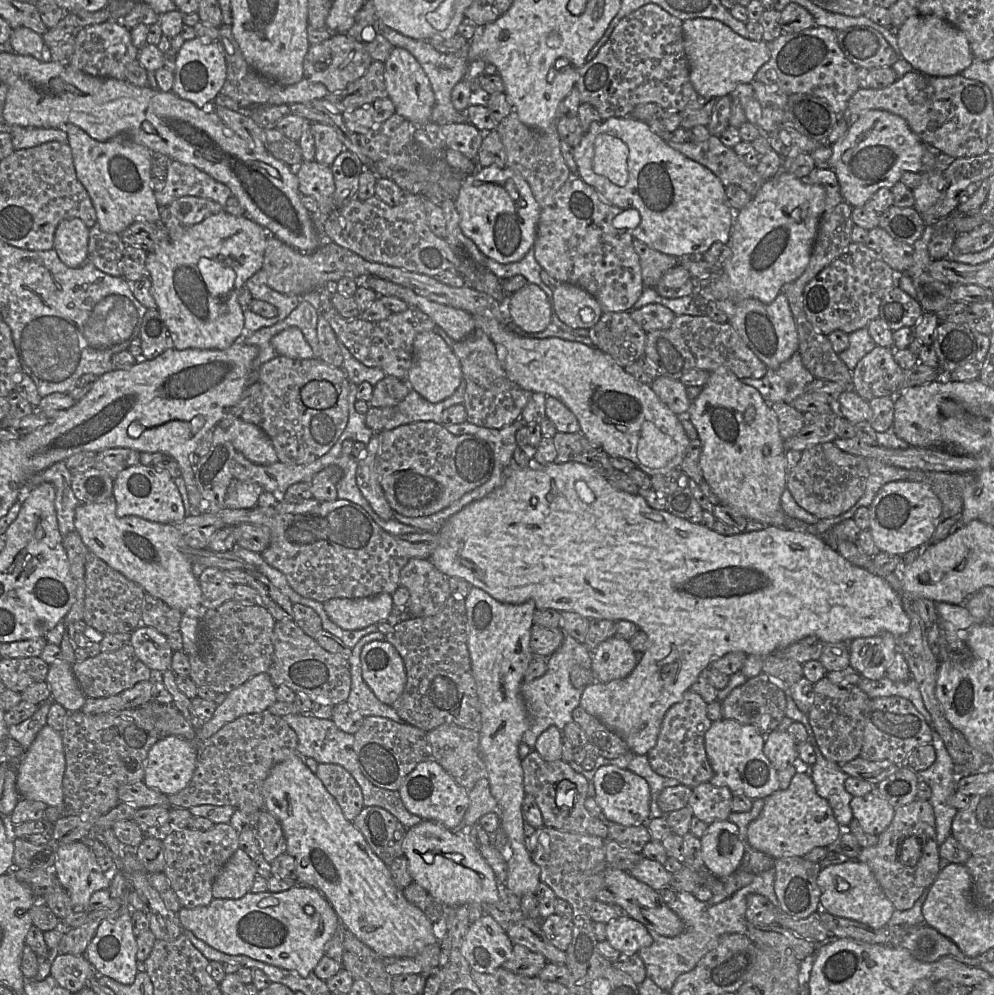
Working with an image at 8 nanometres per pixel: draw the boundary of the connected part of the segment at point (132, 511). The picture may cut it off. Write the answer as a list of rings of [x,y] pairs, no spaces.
[[[138,464],[122,470],[113,480],[113,498],[119,517],[134,515],[163,524],[182,522],[186,518],[183,500],[174,479],[167,471],[152,466]]]

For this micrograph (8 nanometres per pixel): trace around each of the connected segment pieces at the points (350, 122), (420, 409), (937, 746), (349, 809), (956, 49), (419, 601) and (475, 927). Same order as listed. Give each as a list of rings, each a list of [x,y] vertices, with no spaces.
[[[387,97],[377,99],[372,104],[345,111],[342,113],[342,117],[349,131],[363,134],[386,121],[395,113],[395,106],[392,100]]]
[[[462,382],[456,392],[449,398],[431,403],[415,390],[411,389],[408,395],[396,406],[396,413],[384,425],[384,430],[394,429],[403,424],[419,421],[433,421],[442,423],[443,412],[453,405],[463,405],[465,382]]]
[[[933,729],[931,745],[936,752],[935,761],[929,768],[915,773],[918,779],[931,789],[928,801],[935,815],[936,840],[941,845],[951,834],[952,821],[958,812],[949,803],[949,799],[956,792],[958,775],[955,773],[955,763],[947,752],[942,738]]]
[[[318,763],[315,774],[339,804],[345,818],[352,822],[365,807],[361,788],[353,776],[334,763]]]
[[[937,16],[909,17],[895,30],[895,34],[901,57],[911,64],[913,70],[929,76],[949,77],[960,74],[974,58],[964,33]]]
[[[410,559],[402,568],[399,580],[399,586],[407,588],[410,594],[406,604],[409,616],[416,618],[437,614],[452,594],[448,579],[429,559]]]
[[[484,913],[469,926],[463,944],[463,956],[471,970],[490,974],[509,959],[513,945],[499,923]]]

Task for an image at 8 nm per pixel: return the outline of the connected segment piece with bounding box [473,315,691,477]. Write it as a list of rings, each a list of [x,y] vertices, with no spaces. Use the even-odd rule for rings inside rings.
[[[473,315],[473,319],[475,328],[481,329],[494,343],[508,378],[524,390],[544,393],[561,401],[576,416],[581,433],[592,445],[603,450],[609,457],[622,457],[632,461],[650,477],[680,468],[691,440],[678,415],[658,398],[651,386],[628,374],[609,354],[596,347],[558,337],[538,339],[519,336],[501,321],[483,315]]]

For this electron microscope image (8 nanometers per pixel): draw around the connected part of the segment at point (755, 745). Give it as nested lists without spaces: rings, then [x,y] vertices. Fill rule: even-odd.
[[[719,719],[712,722],[705,734],[707,758],[715,773],[710,781],[718,787],[728,787],[734,795],[744,795],[751,800],[765,799],[780,790],[778,771],[764,754],[765,735],[750,724],[732,719]]]

